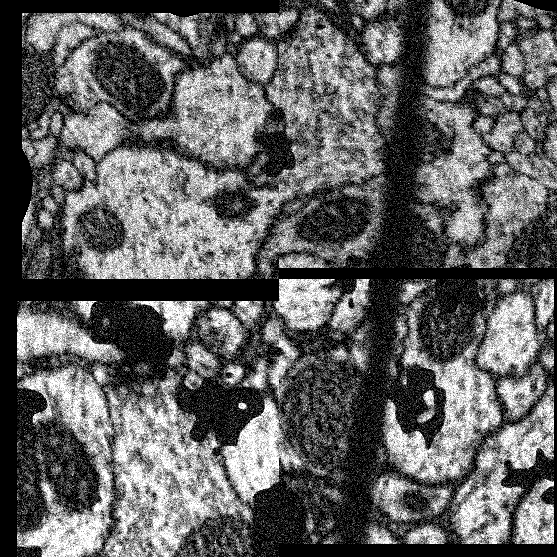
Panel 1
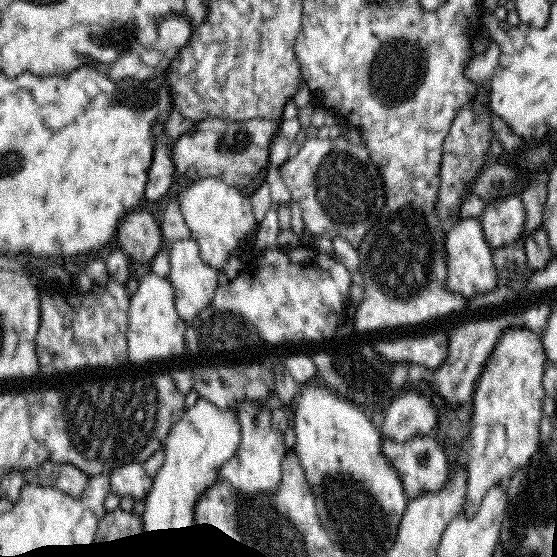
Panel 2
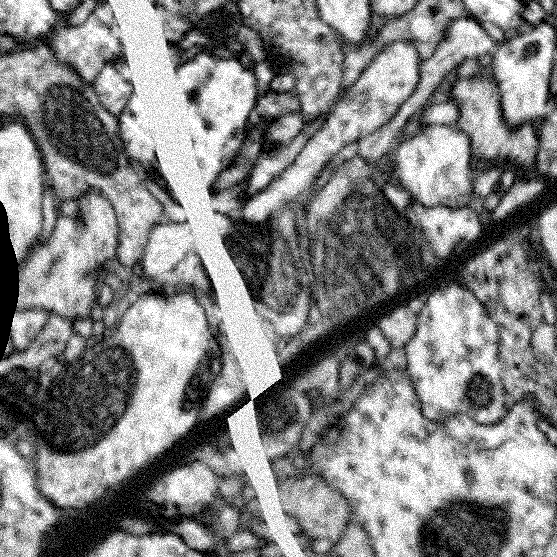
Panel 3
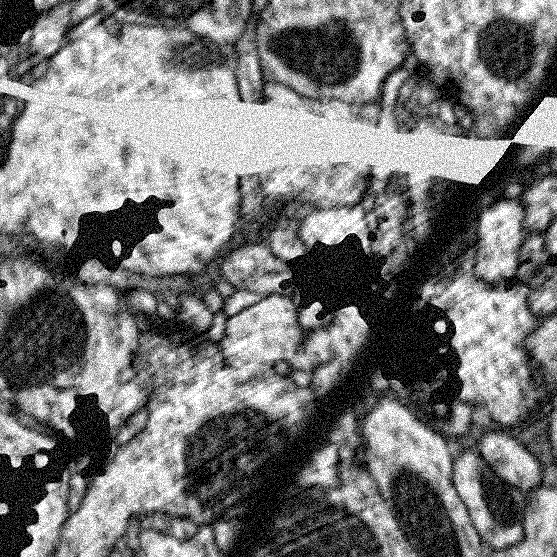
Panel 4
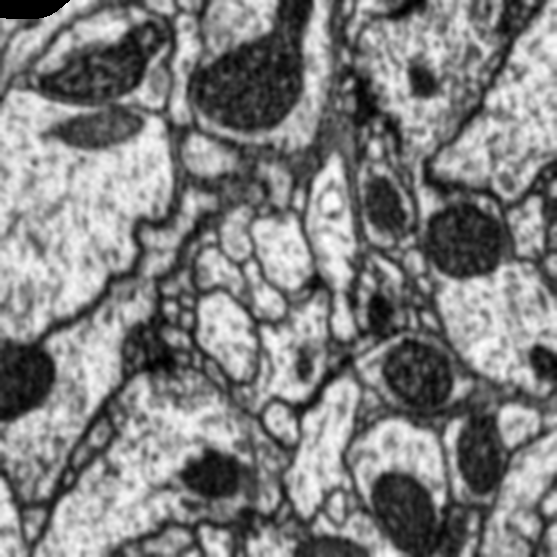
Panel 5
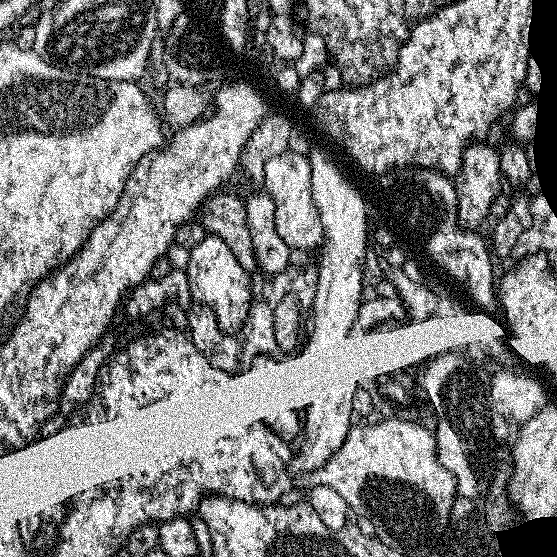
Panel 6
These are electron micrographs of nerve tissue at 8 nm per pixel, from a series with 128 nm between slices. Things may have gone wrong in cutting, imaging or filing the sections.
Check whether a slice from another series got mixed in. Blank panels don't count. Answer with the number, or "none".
3

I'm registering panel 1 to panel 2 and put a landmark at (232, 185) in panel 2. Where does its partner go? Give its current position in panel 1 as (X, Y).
(341, 256)

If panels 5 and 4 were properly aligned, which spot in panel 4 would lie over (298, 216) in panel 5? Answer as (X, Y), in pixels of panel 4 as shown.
(362, 205)

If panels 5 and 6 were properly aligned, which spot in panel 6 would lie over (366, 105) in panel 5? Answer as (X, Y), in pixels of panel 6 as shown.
(291, 52)

